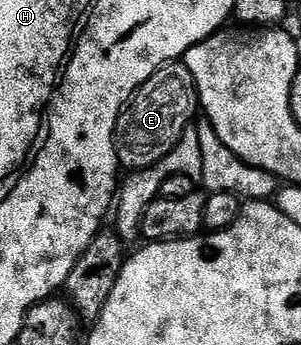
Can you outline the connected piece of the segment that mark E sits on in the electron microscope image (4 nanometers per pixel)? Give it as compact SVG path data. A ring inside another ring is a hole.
M181 61L168 62L165 66L161 66L157 72L146 81L143 86L130 97L130 101L126 103L122 115L118 118L118 123L114 129L114 147L116 148L116 156L118 157L119 167L125 168L127 171L137 172L140 170L147 170L150 166L155 166L164 156L168 156L173 152L178 141L182 139L182 133L186 130L187 126L191 125L195 121L196 115L194 116L194 110L196 114L196 107L199 105L198 101L198 90L194 87L194 81L192 76L188 72L188 68Z

